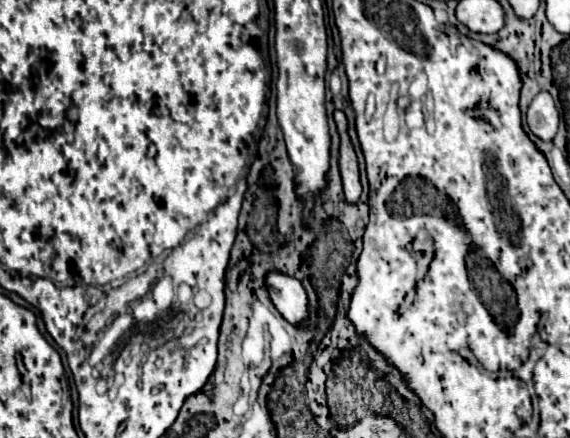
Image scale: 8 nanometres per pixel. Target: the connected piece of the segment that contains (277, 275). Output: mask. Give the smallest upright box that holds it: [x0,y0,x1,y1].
[265,272,309,324]

